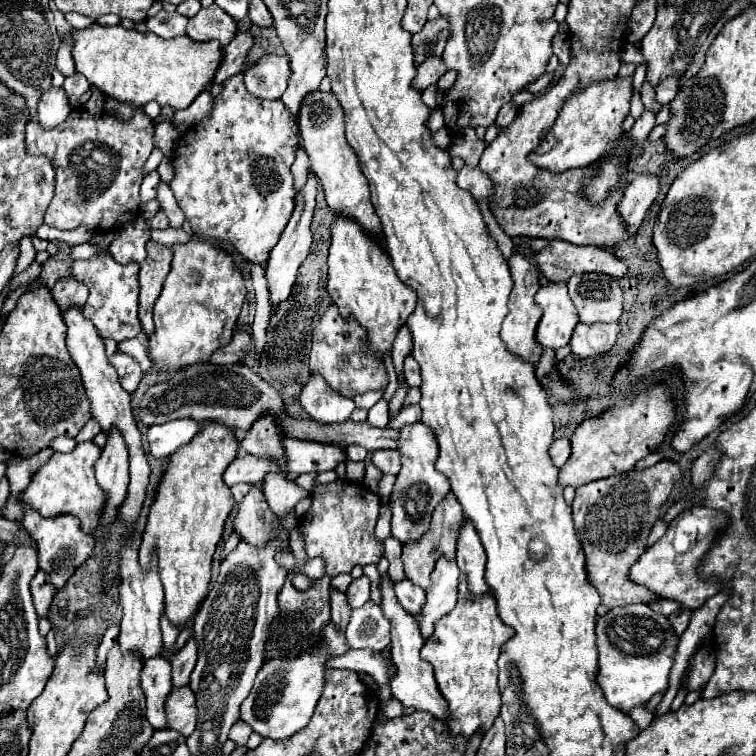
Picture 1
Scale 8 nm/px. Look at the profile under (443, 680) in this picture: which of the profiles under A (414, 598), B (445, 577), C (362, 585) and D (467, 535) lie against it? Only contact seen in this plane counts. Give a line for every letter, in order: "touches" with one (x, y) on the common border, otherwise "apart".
A: apart
B: touches (447, 612)
C: apart
D: touches (470, 591)

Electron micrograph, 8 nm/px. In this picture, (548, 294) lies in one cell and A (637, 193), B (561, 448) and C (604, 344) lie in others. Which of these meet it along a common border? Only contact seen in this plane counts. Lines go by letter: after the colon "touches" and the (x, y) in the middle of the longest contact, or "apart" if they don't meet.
A: apart
B: apart
C: touches (572, 333)

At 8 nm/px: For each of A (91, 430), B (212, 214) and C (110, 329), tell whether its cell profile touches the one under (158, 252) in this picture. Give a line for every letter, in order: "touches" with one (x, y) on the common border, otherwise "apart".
A: apart
B: apart
C: touches (137, 300)

